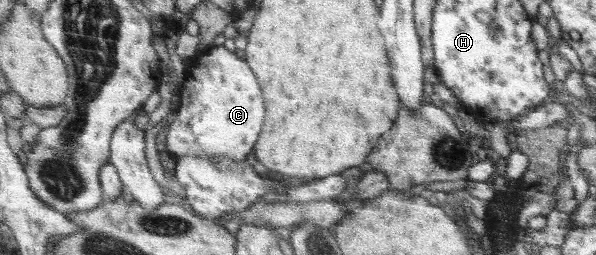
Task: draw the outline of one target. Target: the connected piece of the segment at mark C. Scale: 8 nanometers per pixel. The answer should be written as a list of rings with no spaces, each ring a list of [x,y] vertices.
[[[215,46],[196,56],[184,73],[184,79],[178,92],[180,96],[176,118],[168,131],[161,138],[166,150],[176,160],[178,157],[224,157],[231,161],[244,161],[248,153],[252,153],[254,143],[262,131],[264,123],[264,103],[258,87],[258,79],[254,79],[250,66],[245,59],[236,57],[224,46]]]

